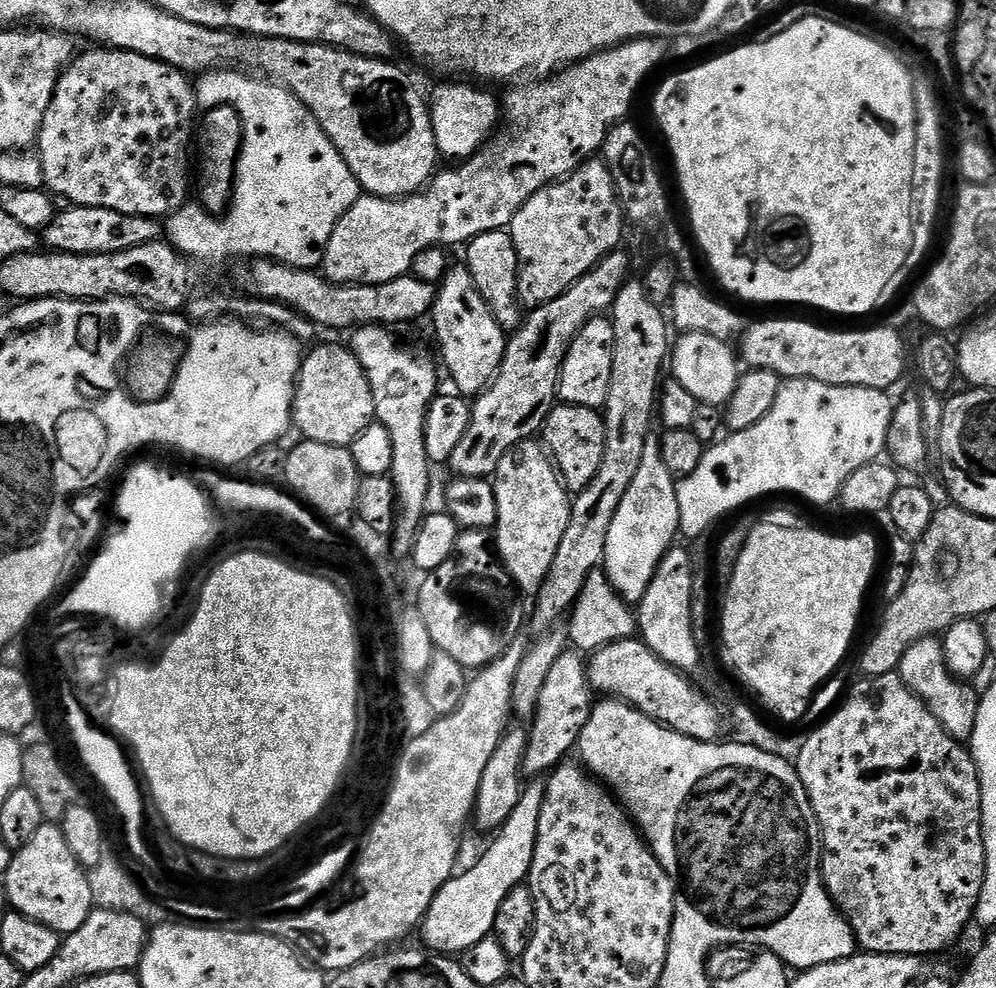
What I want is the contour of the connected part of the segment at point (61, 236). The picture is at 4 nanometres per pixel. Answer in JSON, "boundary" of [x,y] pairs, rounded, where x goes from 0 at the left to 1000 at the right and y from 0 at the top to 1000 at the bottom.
{"boundary":[[[68,209],[57,214],[42,235],[45,252],[66,257],[118,257],[135,249],[149,247],[152,243],[162,242],[163,227],[152,219],[128,219],[118,213],[105,211],[81,211]]]}

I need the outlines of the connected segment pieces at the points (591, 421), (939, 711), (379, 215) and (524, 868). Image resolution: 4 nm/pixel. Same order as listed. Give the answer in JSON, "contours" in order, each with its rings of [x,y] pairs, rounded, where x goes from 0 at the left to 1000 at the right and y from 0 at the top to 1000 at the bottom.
{"contours":[[[[559,408],[546,424],[545,452],[548,454],[565,491],[571,499],[580,500],[596,488],[604,460],[608,455],[608,431],[605,420],[597,413]]],[[[930,644],[927,648],[918,650],[918,654],[914,654],[914,658],[910,658],[906,666],[902,683],[910,695],[928,712],[928,716],[932,717],[934,723],[959,749],[975,750],[978,743],[978,731],[982,731],[984,704],[972,693],[975,691],[965,690],[950,674],[947,647]]],[[[630,40],[627,45],[617,45],[615,49],[607,49],[605,53],[598,53],[594,57],[589,57],[587,61],[581,61],[579,65],[573,65],[571,69],[543,80],[541,83],[519,84],[522,85],[519,89],[512,90],[507,97],[504,97],[504,134],[506,130],[506,138],[502,138],[503,136],[495,137],[494,141],[481,154],[477,154],[471,162],[459,165],[457,168],[450,168],[447,174],[446,171],[439,173],[429,187],[414,198],[404,198],[400,202],[389,202],[383,198],[362,197],[361,202],[355,204],[355,209],[351,209],[349,216],[337,226],[337,231],[333,234],[333,240],[325,254],[324,278],[336,288],[392,285],[393,283],[399,283],[401,279],[411,278],[414,274],[416,261],[420,261],[420,257],[424,257],[424,253],[451,249],[450,247],[463,246],[462,248],[465,248],[480,235],[500,235],[509,232],[513,228],[516,217],[520,217],[522,210],[536,196],[540,196],[540,192],[544,192],[550,186],[558,185],[559,182],[569,180],[582,166],[587,166],[588,163],[595,161],[605,151],[606,141],[609,140],[614,127],[623,124],[630,118],[627,116],[634,111],[635,100],[638,99],[643,84],[666,63],[667,49],[669,49],[669,45],[666,40]]],[[[531,794],[534,795],[531,798],[529,795],[523,801],[520,816],[516,816],[512,828],[508,828],[504,837],[498,839],[493,847],[494,855],[479,868],[478,876],[468,880],[466,884],[463,882],[455,886],[454,890],[444,897],[444,901],[440,901],[424,936],[427,961],[438,966],[465,966],[472,962],[472,957],[494,946],[500,917],[504,917],[508,905],[529,892],[530,882],[536,872],[540,824],[546,814],[546,794]]]]}

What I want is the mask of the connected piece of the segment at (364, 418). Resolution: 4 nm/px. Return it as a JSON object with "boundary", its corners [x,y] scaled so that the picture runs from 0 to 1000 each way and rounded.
{"boundary":[[[321,348],[313,357],[306,359],[301,366],[301,377],[297,381],[297,398],[295,399],[295,407],[293,408],[293,429],[302,438],[300,439],[304,444],[314,445],[315,447],[323,447],[331,451],[339,451],[340,453],[348,453],[357,444],[363,441],[366,435],[376,428],[378,423],[378,416],[376,415],[376,395],[371,395],[371,387],[367,383],[367,379],[363,374],[363,370],[359,366],[359,362],[354,358],[352,351],[341,348]]]}

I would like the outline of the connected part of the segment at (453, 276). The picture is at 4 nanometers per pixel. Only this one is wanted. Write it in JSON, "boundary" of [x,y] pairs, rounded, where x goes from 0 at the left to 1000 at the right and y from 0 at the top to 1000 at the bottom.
{"boundary":[[[454,269],[447,275],[446,281],[442,284],[438,294],[438,304],[434,308],[432,317],[433,324],[434,332],[438,335],[438,348],[442,351],[443,365],[441,364],[441,367],[444,372],[444,367],[446,367],[446,372],[450,376],[455,391],[458,392],[455,394],[467,403],[481,401],[494,388],[499,374],[502,373],[502,367],[510,349],[510,340],[507,332],[496,322],[492,310],[488,310],[484,298],[480,298],[480,294],[476,289],[476,281],[470,276],[469,270],[458,271],[458,269]]]}

